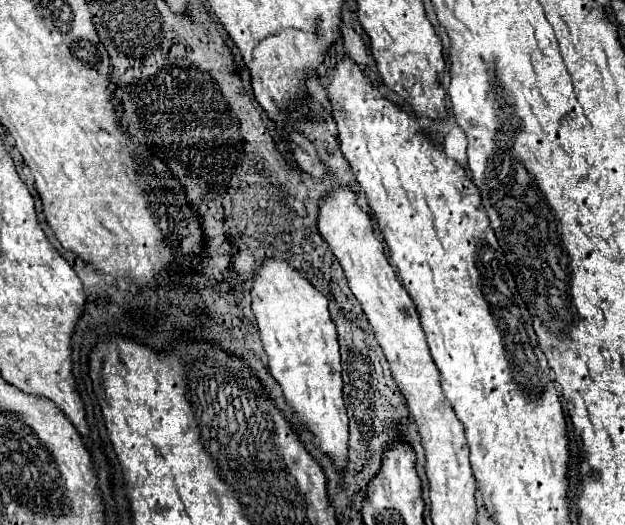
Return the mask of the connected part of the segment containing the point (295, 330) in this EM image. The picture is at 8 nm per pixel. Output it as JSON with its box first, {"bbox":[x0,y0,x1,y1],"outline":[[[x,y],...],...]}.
{"bbox":[252,257,348,467],"outline":[[[280,257],[264,259],[252,273],[252,313],[258,323],[260,339],[264,351],[268,355],[270,373],[280,383],[286,401],[294,407],[296,415],[302,423],[314,433],[314,443],[326,455],[330,455],[338,467],[346,465],[346,451],[348,451],[348,417],[346,407],[342,401],[342,367],[340,367],[340,351],[336,341],[336,325],[332,323],[328,311],[328,297],[322,295],[302,271],[298,271],[292,263]]]}

